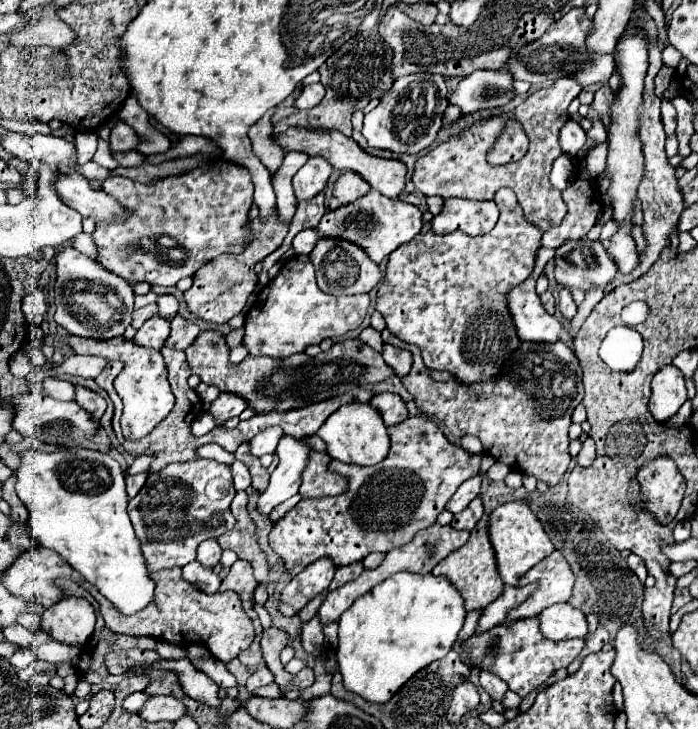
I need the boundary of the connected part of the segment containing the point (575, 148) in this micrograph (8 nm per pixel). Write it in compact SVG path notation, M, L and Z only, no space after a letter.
M569 119L559 131L559 141L561 141L561 149L565 153L577 155L587 143L587 133L583 131L583 127L577 121Z

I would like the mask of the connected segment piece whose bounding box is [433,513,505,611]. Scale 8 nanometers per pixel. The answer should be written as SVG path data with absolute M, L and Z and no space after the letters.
M485 513L483 519L477 523L477 527L471 531L469 541L459 551L453 551L451 555L447 555L447 559L443 559L433 569L435 575L449 577L461 589L467 611L485 609L491 601L495 601L503 593L503 585L505 585L503 579L499 579L499 571L497 571L497 563L495 563L495 551L493 551L493 547L489 543L487 519L489 519L489 513Z

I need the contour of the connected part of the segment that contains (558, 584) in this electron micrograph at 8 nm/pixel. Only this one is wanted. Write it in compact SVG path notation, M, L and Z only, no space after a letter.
M553 551L547 559L537 563L531 571L527 571L527 575L521 577L519 587L533 581L539 581L539 589L525 603L511 609L507 623L525 617L535 617L549 605L567 603L575 585L575 573L571 571L567 559L563 559L561 551Z

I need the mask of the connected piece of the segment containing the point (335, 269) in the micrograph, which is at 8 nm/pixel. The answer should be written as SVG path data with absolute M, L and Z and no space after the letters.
M319 239L309 257L317 273L319 289L331 295L369 293L381 279L379 265L371 261L369 255L361 247L355 247L355 243L347 243L341 239Z

